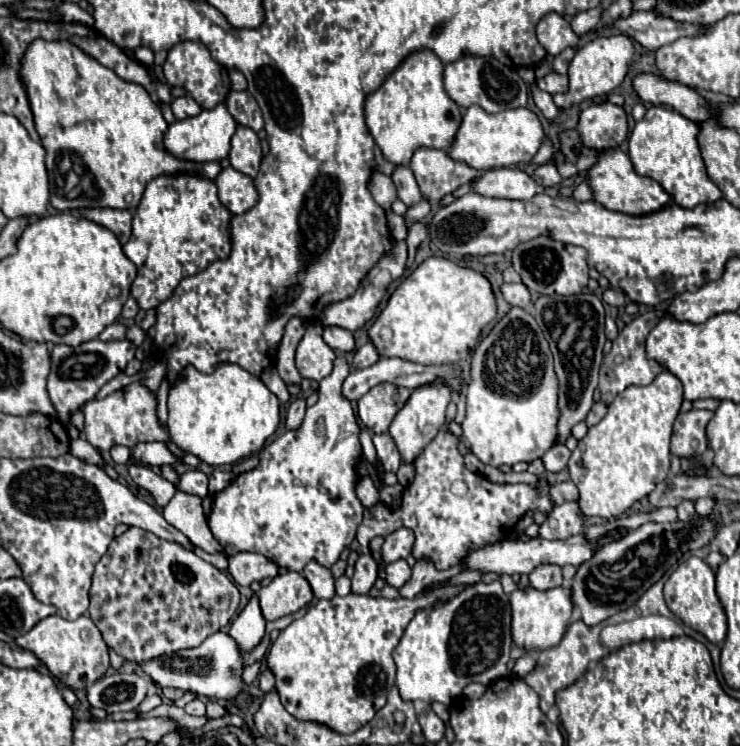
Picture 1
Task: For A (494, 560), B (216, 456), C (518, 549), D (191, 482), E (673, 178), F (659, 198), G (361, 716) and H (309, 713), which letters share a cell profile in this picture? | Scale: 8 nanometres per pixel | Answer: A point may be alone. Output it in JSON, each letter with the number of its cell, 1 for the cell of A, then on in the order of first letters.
{"A":1,"B":2,"C":1,"D":3,"E":4,"F":5,"G":6,"H":6}

